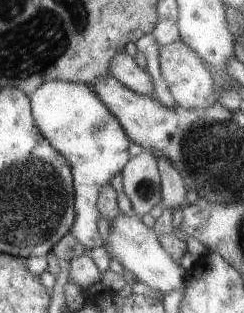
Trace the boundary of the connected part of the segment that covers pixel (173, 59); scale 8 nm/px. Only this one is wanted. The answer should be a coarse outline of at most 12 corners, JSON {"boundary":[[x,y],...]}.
{"boundary":[[181,38],[160,46],[159,65],[175,103],[207,109],[213,77]]}

